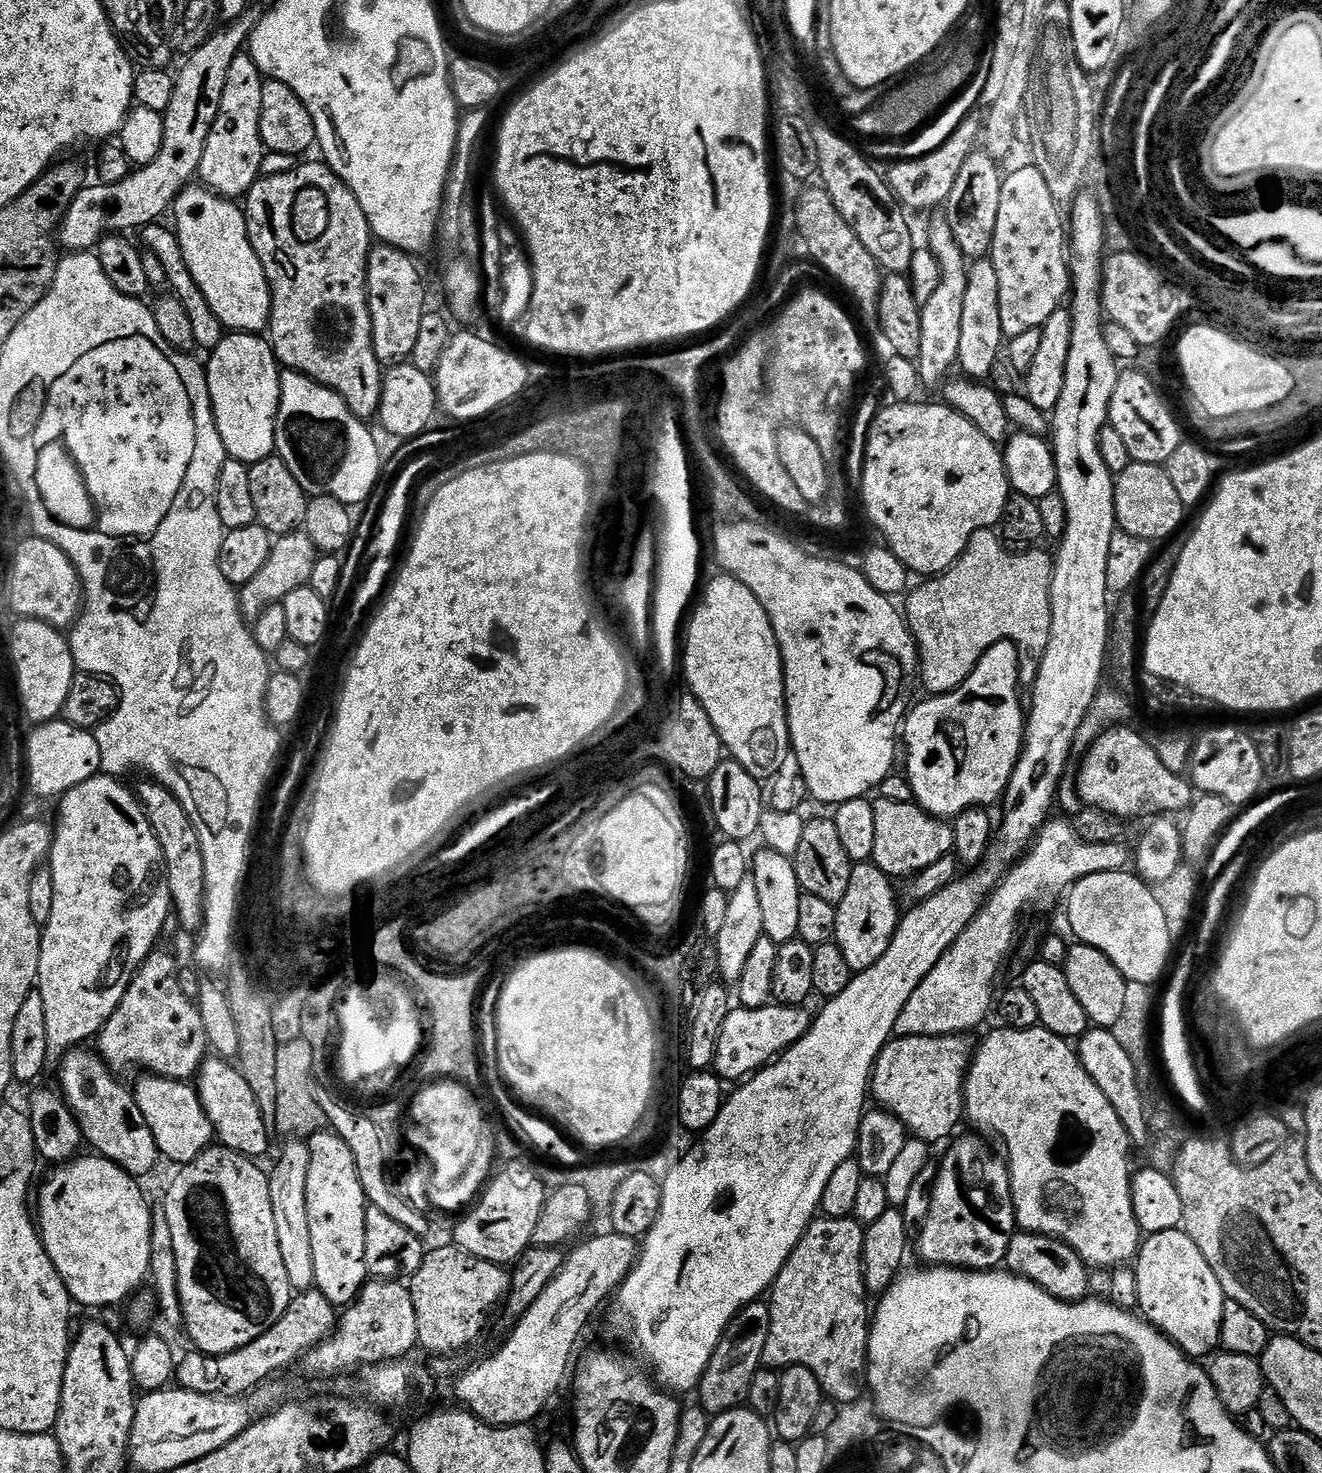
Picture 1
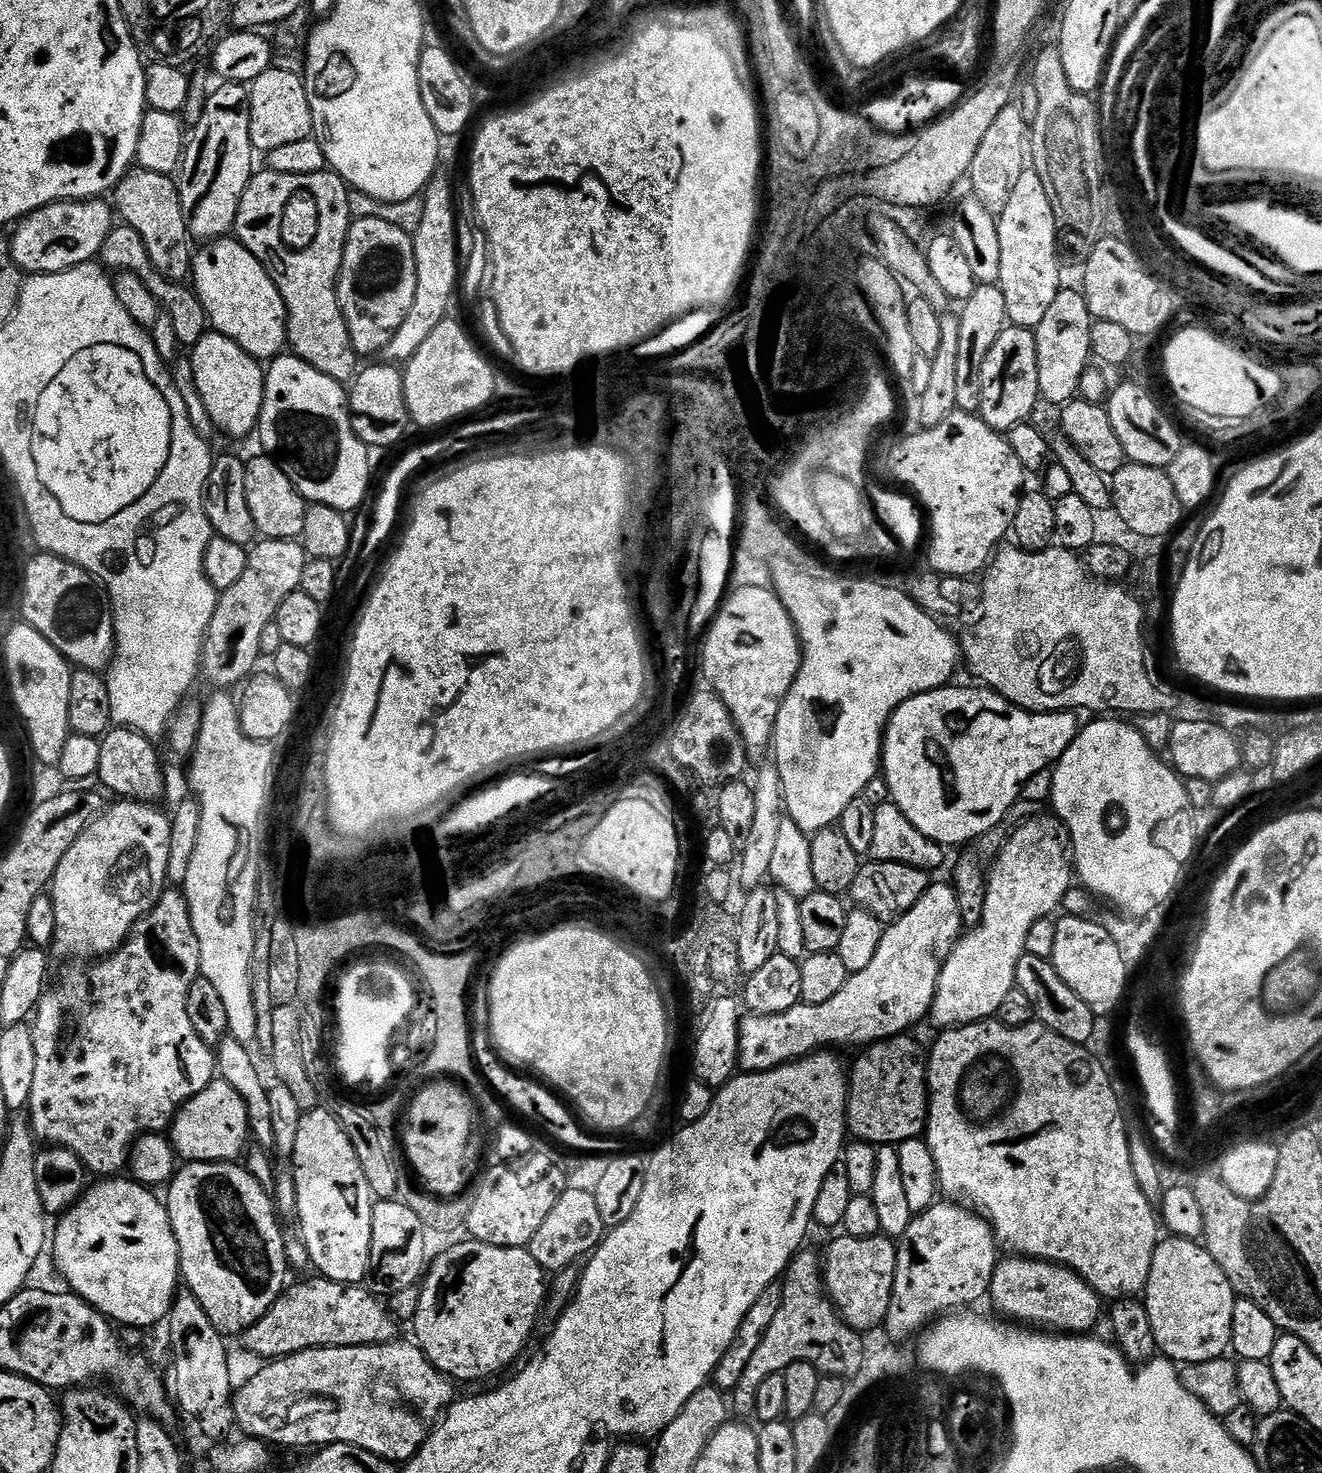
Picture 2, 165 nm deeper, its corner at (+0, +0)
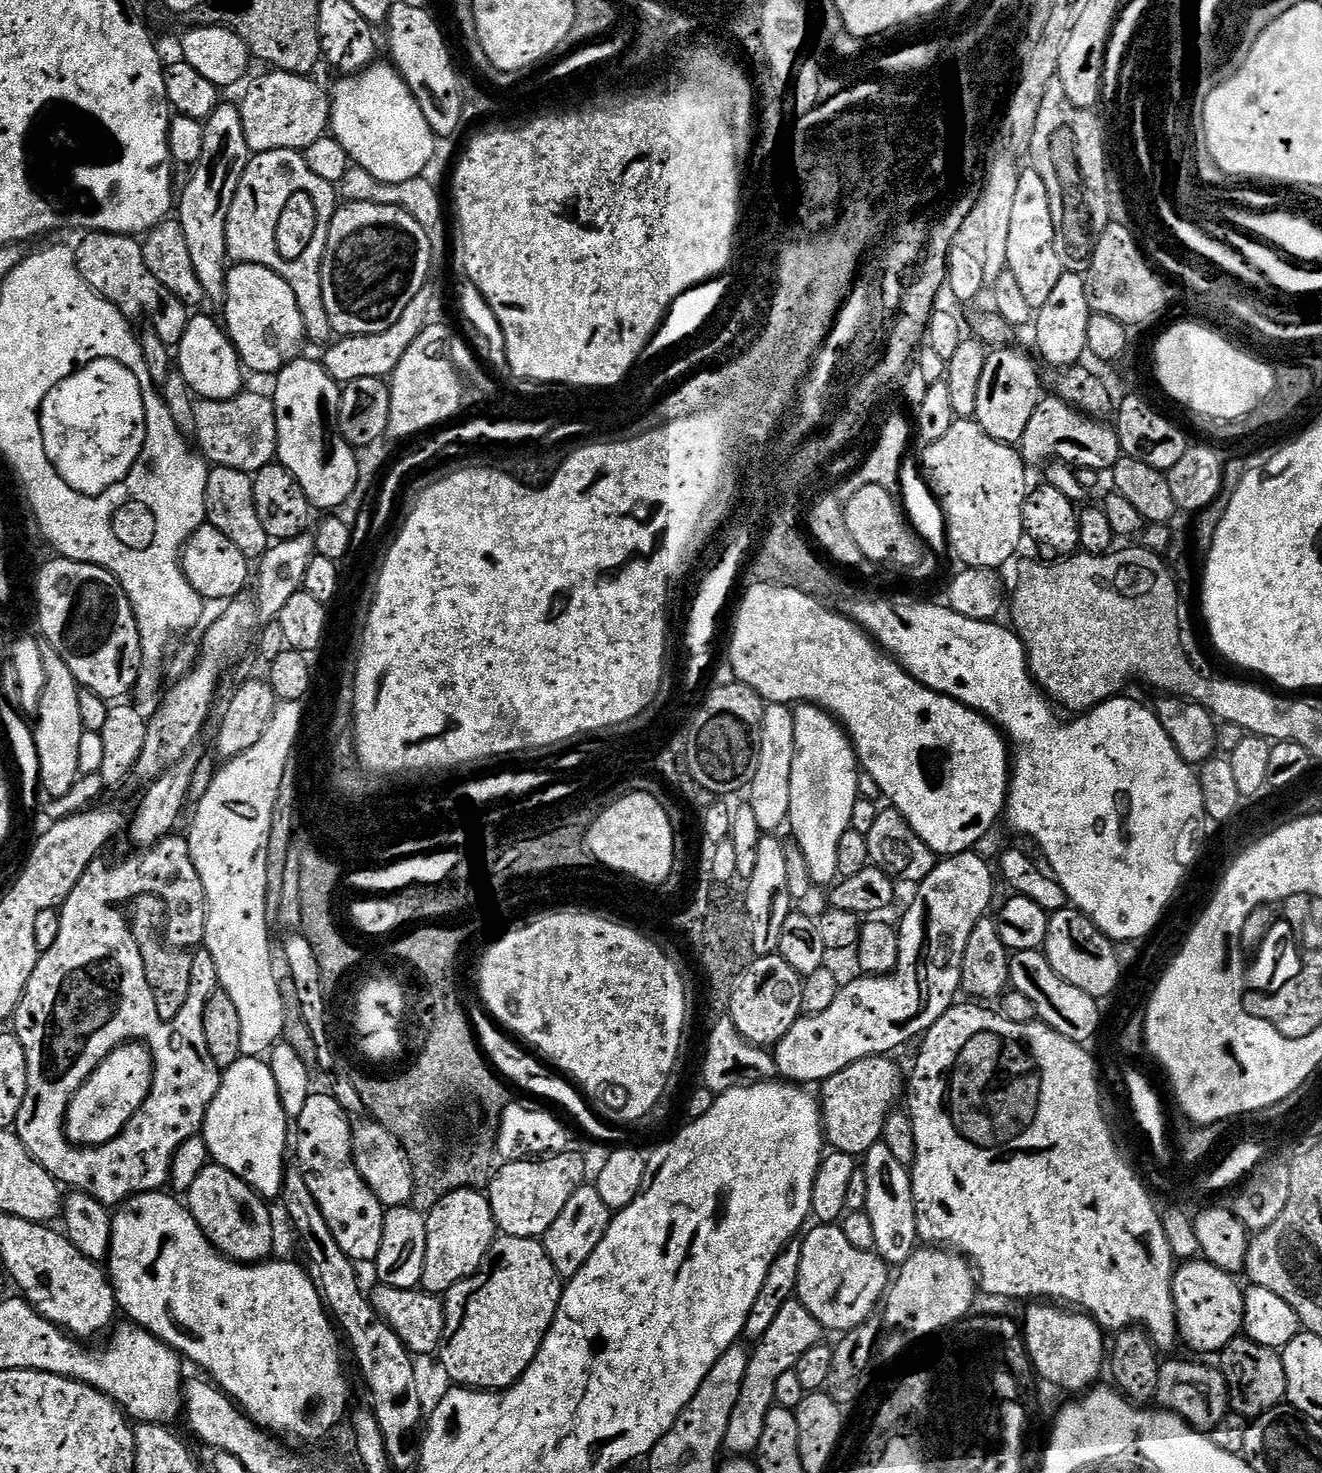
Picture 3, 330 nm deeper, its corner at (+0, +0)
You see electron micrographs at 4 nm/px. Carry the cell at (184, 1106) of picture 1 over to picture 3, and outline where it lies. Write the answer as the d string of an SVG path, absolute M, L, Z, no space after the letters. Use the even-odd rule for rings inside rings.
M241 1056L232 1066L222 1072L220 1089L210 1102L210 1110L204 1119L202 1135L208 1147L209 1157L215 1163L230 1170L242 1182L246 1182L265 1201L279 1197L284 1191L284 1155L290 1152L290 1118L282 1110L278 1098L278 1085L270 1070L267 1059L254 1056Z

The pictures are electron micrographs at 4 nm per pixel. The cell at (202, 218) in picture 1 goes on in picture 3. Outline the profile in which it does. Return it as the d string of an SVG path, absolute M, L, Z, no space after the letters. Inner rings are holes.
M233 263L228 270L224 299L223 327L249 373L278 373L301 355L300 347L306 344L302 310L294 290L277 272L257 264Z

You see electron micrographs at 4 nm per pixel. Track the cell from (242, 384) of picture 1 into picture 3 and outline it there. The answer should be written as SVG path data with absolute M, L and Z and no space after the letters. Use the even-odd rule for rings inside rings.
M193 315L186 326L186 334L182 334L174 360L193 397L235 400L241 395L240 387L244 384L246 372L240 363L240 355L219 319Z

